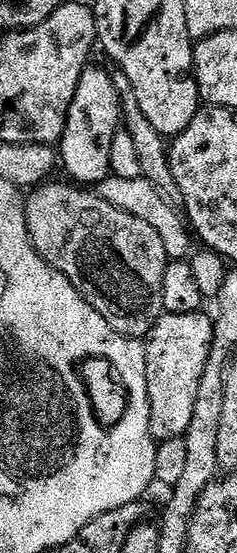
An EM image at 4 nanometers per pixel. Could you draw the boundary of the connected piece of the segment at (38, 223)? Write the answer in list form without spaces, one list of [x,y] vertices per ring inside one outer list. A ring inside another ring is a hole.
[[[43,183],[29,190],[25,198],[26,226],[30,242],[34,245],[39,257],[44,258],[53,269],[72,283],[72,287],[116,331],[125,337],[145,338],[150,326],[156,320],[154,305],[159,304],[162,292],[164,271],[168,258],[164,251],[164,243],[160,243],[160,235],[144,223],[141,215],[133,217],[98,197],[94,191],[77,187],[72,183],[66,185],[50,185]]]

